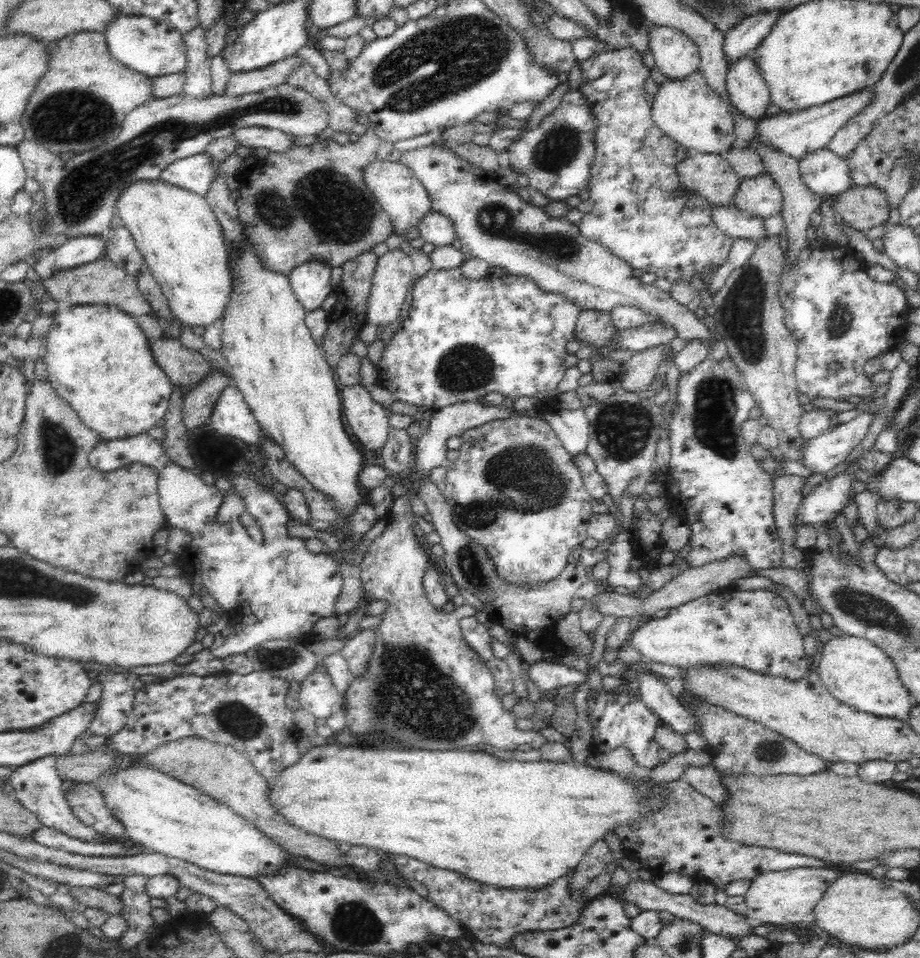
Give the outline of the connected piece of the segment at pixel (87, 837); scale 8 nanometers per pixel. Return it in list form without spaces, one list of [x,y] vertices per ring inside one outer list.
[[[48,755],[40,757],[38,760],[30,761],[21,767],[15,767],[10,775],[9,783],[13,787],[11,796],[24,805],[24,808],[33,812],[39,821],[47,827],[55,828],[72,838],[79,838],[84,842],[98,842],[98,840],[117,840],[118,842],[133,842],[132,839],[123,837],[111,837],[102,834],[84,825],[76,815],[72,814],[72,809],[63,794],[63,782],[58,776],[56,760],[58,755]]]

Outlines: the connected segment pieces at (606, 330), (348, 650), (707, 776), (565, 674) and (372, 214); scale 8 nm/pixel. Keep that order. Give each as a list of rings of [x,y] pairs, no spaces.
[[[582,309],[579,312],[575,334],[577,338],[588,342],[591,346],[600,348],[600,346],[611,344],[616,332],[619,332],[619,329],[612,323],[610,311]]]
[[[368,627],[361,631],[358,630],[352,638],[346,640],[339,654],[348,661],[351,676],[361,677],[365,673],[366,665],[370,662],[372,652],[374,652],[376,638],[375,630]]]
[[[712,764],[706,766],[686,766],[682,776],[684,780],[690,783],[694,789],[711,798],[719,807],[726,804],[728,791],[716,773]]]
[[[544,660],[530,665],[528,678],[542,692],[554,690],[554,688],[560,688],[569,684],[579,686],[587,680],[586,671],[580,672],[565,664],[548,663]]]
[[[355,111],[355,116],[358,123],[368,127],[366,134],[356,143],[340,145],[329,139],[311,146],[296,146],[286,152],[270,151],[264,160],[258,159],[250,170],[236,175],[240,191],[240,197],[235,200],[239,220],[264,267],[270,271],[289,275],[293,268],[307,260],[324,261],[332,268],[342,267],[347,260],[372,251],[376,244],[384,243],[394,233],[390,217],[364,183],[365,169],[375,161],[389,161],[390,154],[395,150],[394,144],[376,136],[364,113]]]

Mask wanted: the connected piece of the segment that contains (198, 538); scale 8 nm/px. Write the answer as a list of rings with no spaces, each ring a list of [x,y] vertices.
[[[148,433],[118,440],[100,441],[89,454],[89,462],[102,472],[117,471],[132,463],[140,463],[158,471],[159,505],[167,522],[166,528],[181,528],[192,536],[190,550],[200,560],[200,570],[194,574],[194,582],[202,585],[219,607],[233,613],[242,613],[246,604],[264,608],[264,628],[252,628],[252,632],[224,633],[226,640],[215,640],[209,650],[218,659],[230,654],[246,654],[254,646],[268,640],[295,641],[302,639],[305,644],[312,630],[322,619],[335,615],[339,597],[343,590],[343,573],[340,566],[361,564],[370,544],[388,526],[387,517],[382,517],[370,530],[360,535],[356,544],[346,545],[340,552],[328,554],[311,553],[306,540],[292,537],[289,521],[292,519],[284,503],[274,495],[274,491],[262,488],[254,476],[252,466],[240,474],[229,478],[233,492],[244,501],[245,511],[254,518],[256,526],[263,534],[261,543],[256,542],[238,519],[224,524],[215,521],[217,510],[223,501],[223,490],[216,485],[208,485],[192,470],[182,468],[164,453],[159,440]]]

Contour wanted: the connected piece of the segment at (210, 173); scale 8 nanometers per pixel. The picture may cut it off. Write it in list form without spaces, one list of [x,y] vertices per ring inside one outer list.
[[[200,153],[174,161],[162,171],[160,179],[205,197],[210,184],[221,176],[221,172],[221,164],[215,162],[209,154]]]

